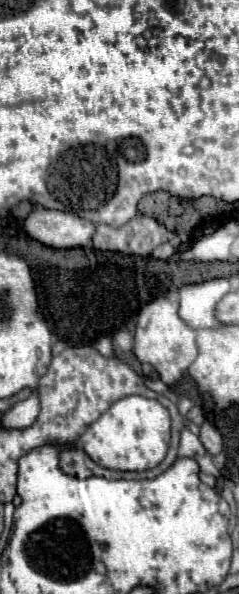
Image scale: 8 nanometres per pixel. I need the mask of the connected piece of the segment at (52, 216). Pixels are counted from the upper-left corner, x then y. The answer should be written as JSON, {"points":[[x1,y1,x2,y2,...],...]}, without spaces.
{"points":[[36,207,24,221,24,231,54,249,86,247,92,241,96,225,72,213]]}

